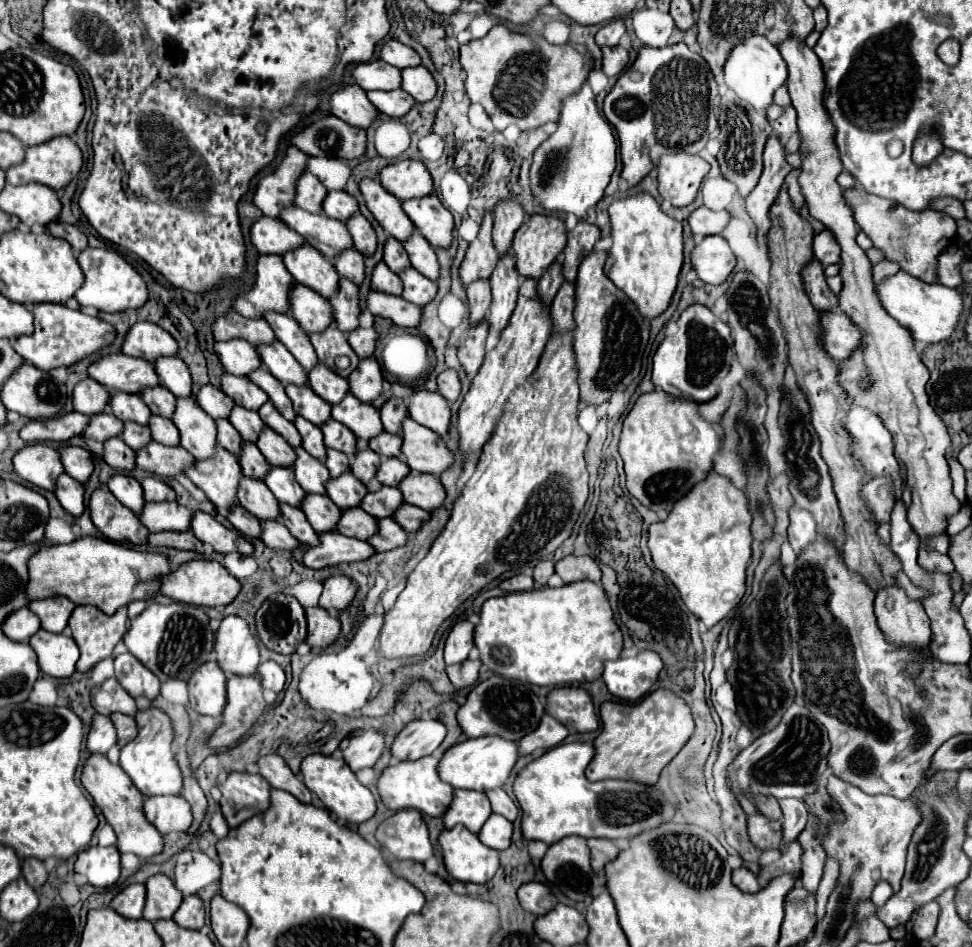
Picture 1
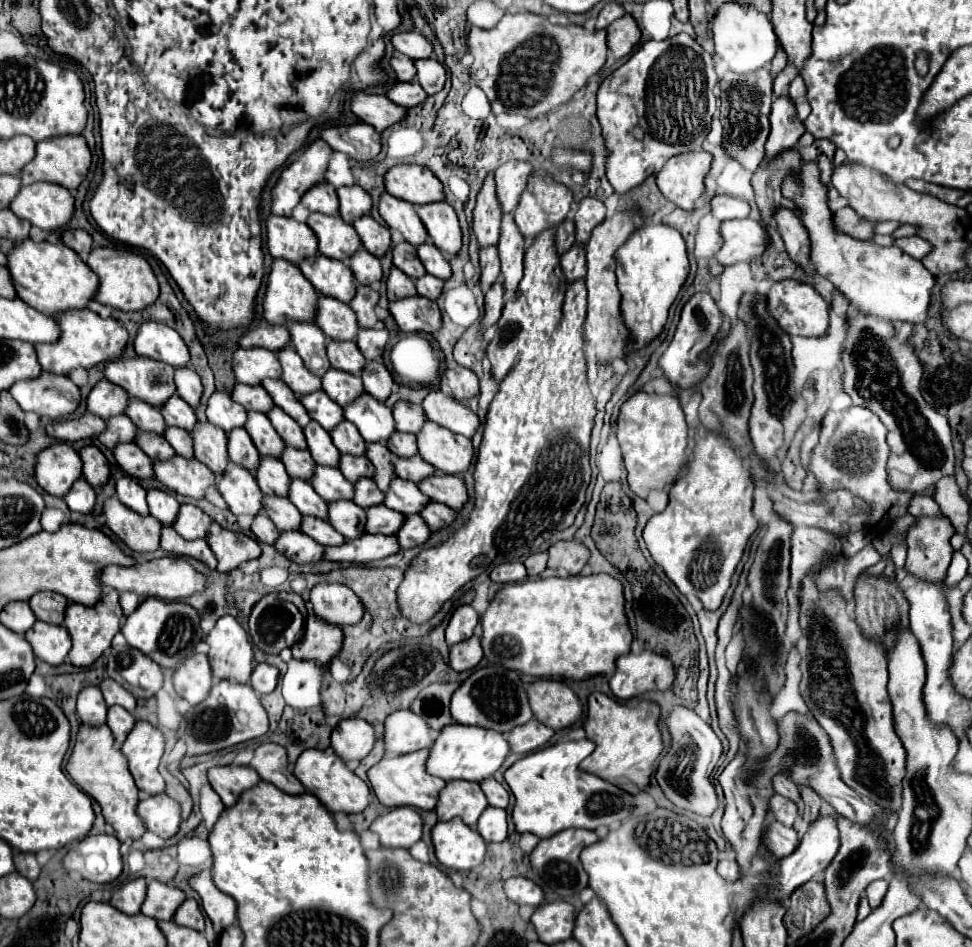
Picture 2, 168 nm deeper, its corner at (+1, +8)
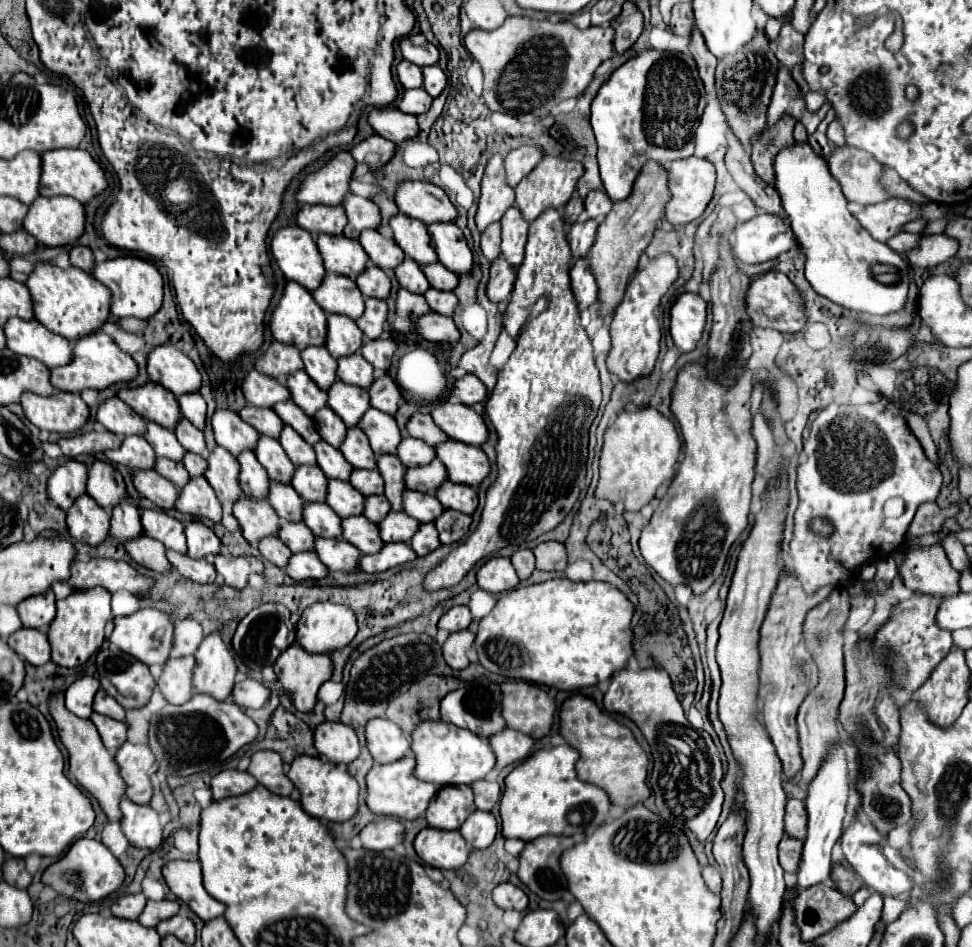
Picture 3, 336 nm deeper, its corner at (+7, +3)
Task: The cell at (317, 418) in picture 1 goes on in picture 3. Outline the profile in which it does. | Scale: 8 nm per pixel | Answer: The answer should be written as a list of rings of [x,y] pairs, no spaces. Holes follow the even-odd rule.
[[[329,408],[319,410],[315,414],[315,422],[319,424],[317,430],[319,430],[321,438],[325,442],[329,442],[331,446],[339,448],[341,442],[345,440],[345,430],[347,430],[345,422],[341,422],[341,418],[337,418],[337,414],[333,414],[333,410],[329,410]]]

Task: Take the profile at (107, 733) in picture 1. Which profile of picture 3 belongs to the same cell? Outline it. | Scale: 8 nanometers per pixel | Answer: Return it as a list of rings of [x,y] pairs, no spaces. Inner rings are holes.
[[[93,676],[77,678],[67,690],[65,690],[65,706],[77,714],[79,718],[89,718],[93,708],[93,696],[99,690],[99,680]]]

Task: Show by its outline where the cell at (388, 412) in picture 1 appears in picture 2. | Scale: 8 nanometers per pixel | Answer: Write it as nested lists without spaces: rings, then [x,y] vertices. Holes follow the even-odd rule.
[[[409,401],[395,403],[393,419],[397,423],[397,431],[407,431],[407,433],[417,433],[423,427],[423,423],[427,421],[421,405],[415,405]]]

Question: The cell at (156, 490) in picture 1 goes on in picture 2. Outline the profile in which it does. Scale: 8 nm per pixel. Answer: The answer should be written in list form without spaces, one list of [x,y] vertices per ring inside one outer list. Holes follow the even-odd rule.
[[[155,487],[147,491],[147,503],[149,503],[151,515],[157,517],[163,525],[171,525],[171,521],[175,519],[175,513],[179,511],[179,501],[171,493]]]

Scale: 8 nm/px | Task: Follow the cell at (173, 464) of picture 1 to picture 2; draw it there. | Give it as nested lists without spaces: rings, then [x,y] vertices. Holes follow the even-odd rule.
[[[173,455],[169,461],[153,461],[153,471],[155,471],[155,477],[163,485],[167,485],[169,489],[173,489],[181,495],[193,497],[193,499],[203,499],[205,489],[215,485],[215,473],[211,469],[207,469],[207,465],[203,465],[201,461],[195,461],[195,457],[187,459],[187,457],[181,457],[181,455]]]

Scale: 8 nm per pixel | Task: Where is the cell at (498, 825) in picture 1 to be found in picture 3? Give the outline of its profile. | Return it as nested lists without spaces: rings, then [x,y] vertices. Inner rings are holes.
[[[475,810],[461,826],[461,836],[471,848],[487,848],[495,840],[497,820],[491,812]]]

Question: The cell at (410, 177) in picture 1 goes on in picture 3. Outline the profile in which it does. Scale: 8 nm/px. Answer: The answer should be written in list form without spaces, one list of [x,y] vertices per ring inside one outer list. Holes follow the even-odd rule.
[[[401,182],[395,202],[399,210],[423,224],[455,222],[457,208],[449,202],[443,188],[431,182]]]

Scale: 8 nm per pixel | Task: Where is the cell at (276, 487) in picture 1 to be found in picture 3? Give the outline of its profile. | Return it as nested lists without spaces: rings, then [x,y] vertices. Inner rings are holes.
[[[309,502],[303,508],[303,522],[319,538],[337,538],[341,536],[341,518],[325,506],[325,502]]]

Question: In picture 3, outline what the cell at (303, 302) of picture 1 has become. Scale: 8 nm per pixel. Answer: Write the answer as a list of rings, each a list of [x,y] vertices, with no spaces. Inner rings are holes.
[[[327,316],[327,344],[325,348],[333,358],[343,358],[359,352],[363,346],[363,334],[355,320],[347,316]]]

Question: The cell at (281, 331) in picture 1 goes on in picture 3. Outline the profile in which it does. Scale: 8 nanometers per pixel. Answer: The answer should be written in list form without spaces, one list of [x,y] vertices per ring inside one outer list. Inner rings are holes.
[[[325,346],[305,348],[301,352],[301,358],[305,362],[305,372],[311,376],[311,380],[321,390],[329,390],[329,386],[337,380],[337,362],[325,350]]]

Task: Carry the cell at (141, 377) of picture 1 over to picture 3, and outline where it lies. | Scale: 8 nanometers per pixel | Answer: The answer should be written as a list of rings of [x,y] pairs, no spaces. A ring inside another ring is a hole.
[[[147,382],[141,388],[127,388],[119,392],[119,398],[129,404],[147,422],[157,422],[159,426],[173,432],[173,426],[181,422],[181,412],[177,398],[165,390],[161,384]]]

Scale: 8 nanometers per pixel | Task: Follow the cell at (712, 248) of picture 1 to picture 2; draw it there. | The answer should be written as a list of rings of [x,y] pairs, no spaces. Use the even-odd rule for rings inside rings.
[[[735,219],[723,221],[721,229],[723,245],[715,253],[715,261],[723,267],[729,267],[737,261],[753,259],[761,255],[767,247],[767,231],[761,223],[753,219]]]

